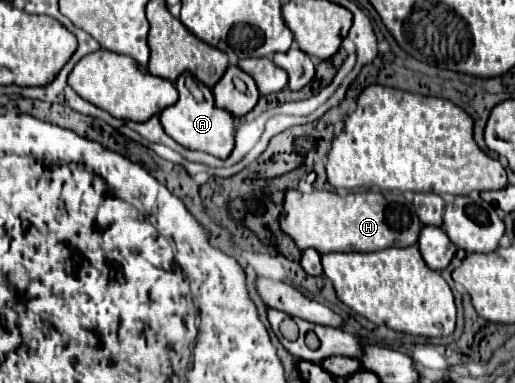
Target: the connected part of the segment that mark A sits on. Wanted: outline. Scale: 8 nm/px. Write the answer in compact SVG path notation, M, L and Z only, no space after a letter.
M191 75L186 78L186 81L183 76L177 80L177 90L179 90L179 100L173 106L165 108L159 116L165 132L175 142L179 142L181 146L185 146L189 150L199 150L199 152L207 152L217 158L227 158L231 154L231 150L235 148L235 118L233 118L233 114L217 108L213 102L211 90L207 90L203 86L200 89L198 82Z

